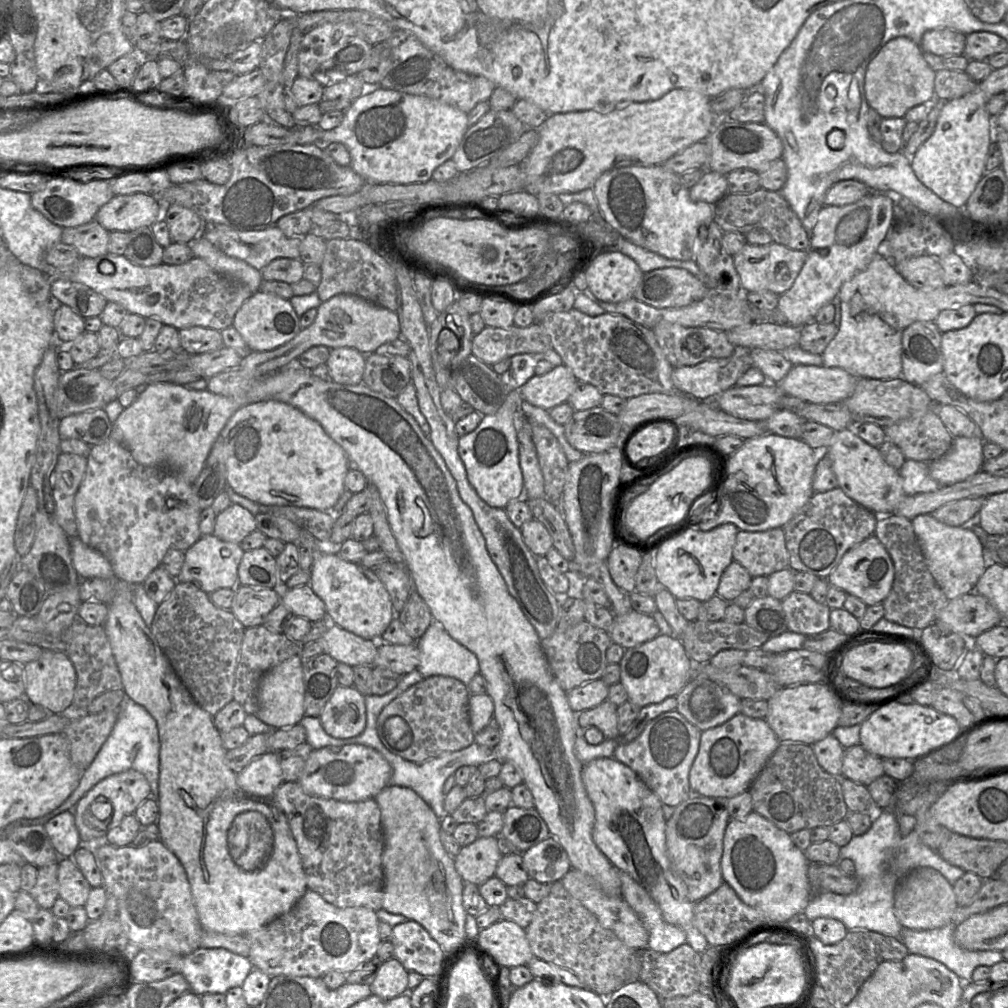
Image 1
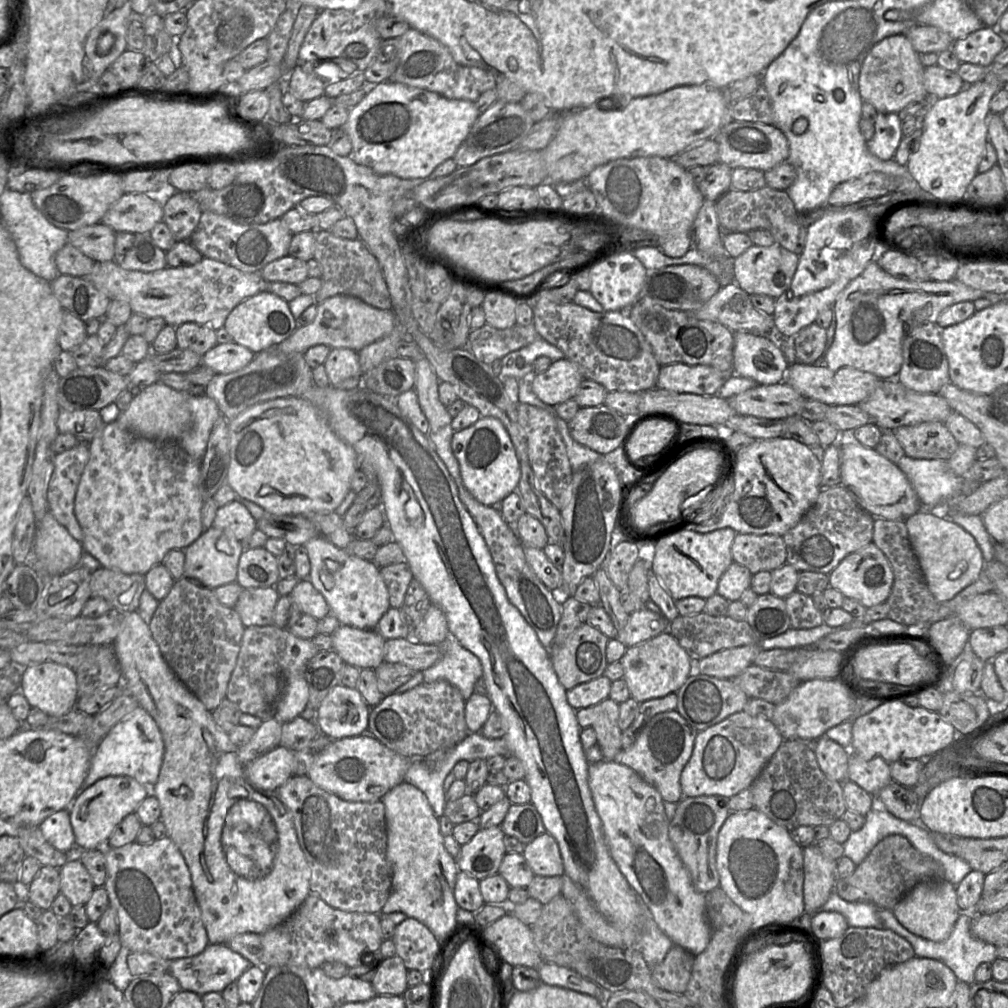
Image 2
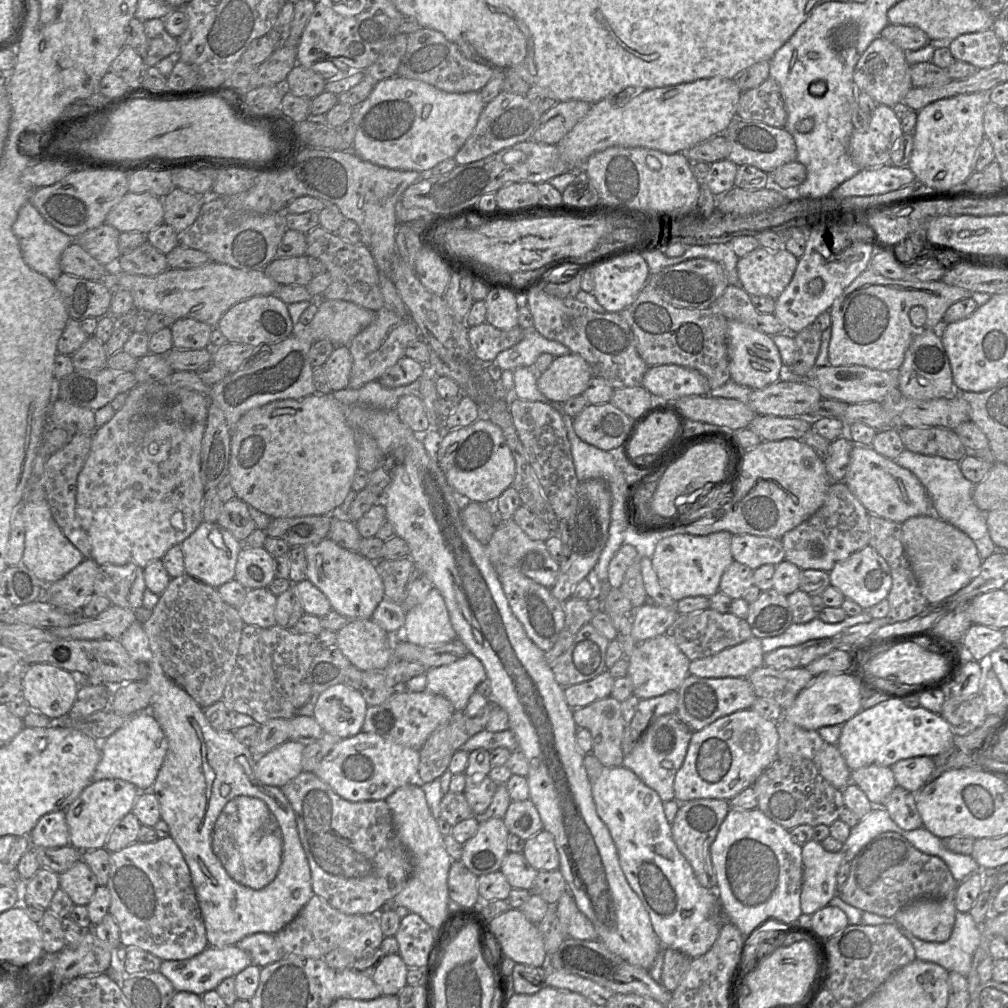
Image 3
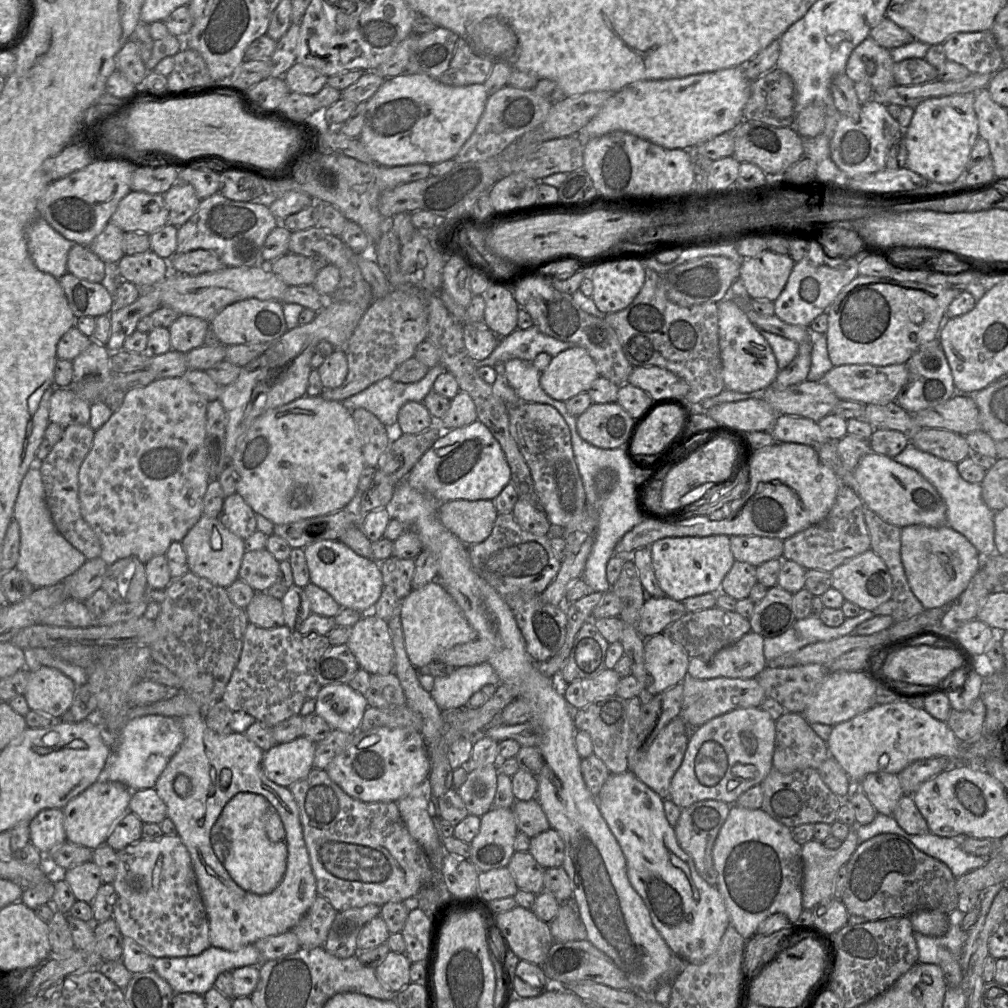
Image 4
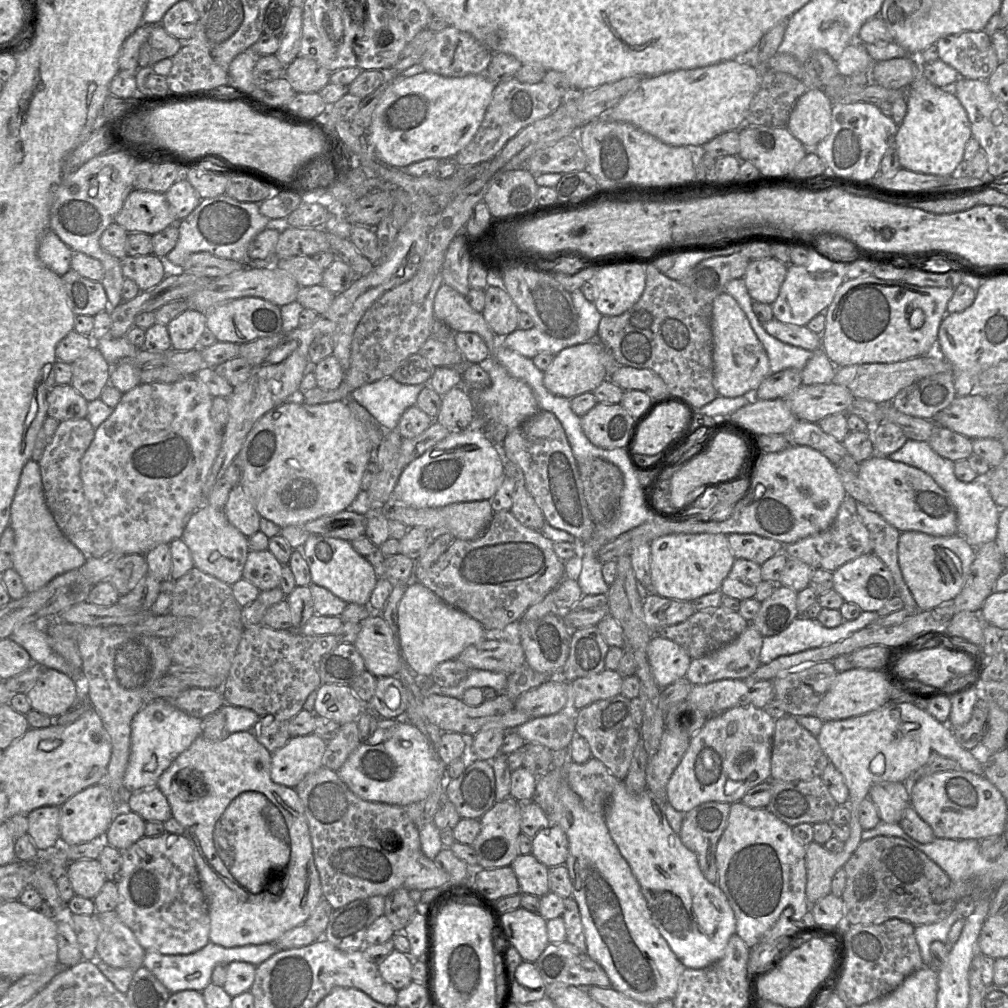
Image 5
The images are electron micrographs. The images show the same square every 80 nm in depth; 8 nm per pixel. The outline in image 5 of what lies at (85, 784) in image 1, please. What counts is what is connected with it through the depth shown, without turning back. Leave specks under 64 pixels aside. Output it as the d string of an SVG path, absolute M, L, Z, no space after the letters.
M154 699L137 712L131 723L131 751L124 775L126 795L155 787L174 760L202 736L202 720L174 707L166 699Z

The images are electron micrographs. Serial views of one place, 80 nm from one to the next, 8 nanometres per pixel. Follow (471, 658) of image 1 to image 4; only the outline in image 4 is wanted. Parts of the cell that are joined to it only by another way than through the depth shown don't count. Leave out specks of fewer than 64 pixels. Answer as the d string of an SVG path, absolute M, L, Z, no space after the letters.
M488 662L455 667L448 676L435 677L430 694L441 712L468 706L470 697L487 684L498 686L501 680Z

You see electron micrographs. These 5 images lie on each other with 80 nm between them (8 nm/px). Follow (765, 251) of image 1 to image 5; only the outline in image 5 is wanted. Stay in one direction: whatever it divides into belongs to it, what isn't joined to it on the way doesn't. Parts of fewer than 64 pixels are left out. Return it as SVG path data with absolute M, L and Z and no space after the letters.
M774 257L751 260L743 279L754 302L772 304L779 295L788 265Z

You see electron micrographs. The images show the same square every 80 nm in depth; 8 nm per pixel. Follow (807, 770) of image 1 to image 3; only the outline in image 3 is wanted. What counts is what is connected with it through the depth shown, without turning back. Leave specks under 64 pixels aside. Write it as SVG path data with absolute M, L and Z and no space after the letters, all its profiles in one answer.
M777 757L752 785L757 808L786 830L799 825L830 826L839 818L844 802L842 790L833 787L818 772L813 760L801 757Z

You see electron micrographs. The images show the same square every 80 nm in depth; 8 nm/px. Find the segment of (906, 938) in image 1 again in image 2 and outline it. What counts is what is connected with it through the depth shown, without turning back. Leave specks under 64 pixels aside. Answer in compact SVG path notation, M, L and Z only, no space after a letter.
M878 909L877 915L884 928L890 929L905 940L907 940L916 957L935 959L942 962L952 970L958 981L969 985L975 983L975 971L981 963L993 963L997 959L996 946L973 937L970 933L970 925L973 920L971 912L961 912L950 936L942 942L934 942L916 936L904 928L895 918L893 912L887 909Z

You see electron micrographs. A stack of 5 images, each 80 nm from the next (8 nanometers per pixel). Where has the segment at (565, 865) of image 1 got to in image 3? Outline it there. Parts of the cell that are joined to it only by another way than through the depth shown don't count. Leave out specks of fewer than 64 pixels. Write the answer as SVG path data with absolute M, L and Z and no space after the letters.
M544 829L526 840L523 854L538 871L559 869L560 857L554 837Z

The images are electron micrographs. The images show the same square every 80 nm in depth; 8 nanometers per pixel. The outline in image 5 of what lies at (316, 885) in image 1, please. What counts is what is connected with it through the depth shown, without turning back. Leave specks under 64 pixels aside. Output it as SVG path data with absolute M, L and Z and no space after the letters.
M321 767L295 788L307 818L313 855L325 898L333 909L371 896L386 896L397 888L425 891L450 883L449 874L427 858L421 849L419 829L402 806L364 800L354 794L337 771Z

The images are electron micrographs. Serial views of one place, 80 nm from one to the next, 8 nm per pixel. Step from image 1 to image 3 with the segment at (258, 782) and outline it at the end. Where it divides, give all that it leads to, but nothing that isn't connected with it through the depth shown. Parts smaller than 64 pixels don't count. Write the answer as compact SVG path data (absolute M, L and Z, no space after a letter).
M288 740L270 752L257 757L256 776L265 785L283 787L302 771L305 746Z

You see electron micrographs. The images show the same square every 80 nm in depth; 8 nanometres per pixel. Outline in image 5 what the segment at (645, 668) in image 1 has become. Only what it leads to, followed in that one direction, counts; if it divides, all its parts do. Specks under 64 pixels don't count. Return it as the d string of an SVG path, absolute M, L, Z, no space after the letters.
M653 635L646 654L653 677L660 688L685 677L692 660L681 646L659 635Z

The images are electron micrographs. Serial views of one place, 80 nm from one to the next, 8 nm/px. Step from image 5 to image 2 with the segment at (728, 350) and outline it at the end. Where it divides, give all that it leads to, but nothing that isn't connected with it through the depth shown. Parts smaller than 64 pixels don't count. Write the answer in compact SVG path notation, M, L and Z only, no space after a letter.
M747 331L734 334L734 373L755 380L759 385L785 380L789 364L777 337Z

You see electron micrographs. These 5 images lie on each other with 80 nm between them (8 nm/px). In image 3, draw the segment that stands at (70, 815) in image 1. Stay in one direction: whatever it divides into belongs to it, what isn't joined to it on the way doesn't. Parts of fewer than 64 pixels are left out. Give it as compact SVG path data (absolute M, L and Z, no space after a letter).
M65 811L43 815L32 829L29 838L34 847L59 848L69 845L70 834Z

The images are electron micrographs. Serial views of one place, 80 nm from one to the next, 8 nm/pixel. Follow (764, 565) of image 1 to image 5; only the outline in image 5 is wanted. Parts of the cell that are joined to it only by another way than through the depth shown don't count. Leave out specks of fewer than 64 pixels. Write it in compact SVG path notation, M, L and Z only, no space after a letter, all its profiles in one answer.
M732 533L727 537L735 558L751 560L760 565L785 550L783 543L757 534Z

